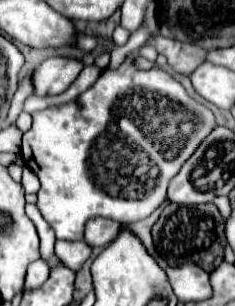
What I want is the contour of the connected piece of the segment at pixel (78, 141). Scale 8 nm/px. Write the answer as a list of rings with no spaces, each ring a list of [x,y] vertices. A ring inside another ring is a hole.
[[[127,55],[117,69],[105,67],[99,79],[77,99],[33,113],[33,127],[23,135],[21,157],[41,181],[37,191],[37,207],[55,231],[55,237],[79,241],[83,239],[85,223],[93,217],[107,217],[121,223],[133,223],[149,217],[167,199],[165,191],[173,175],[179,173],[181,165],[193,155],[213,127],[213,113],[191,99],[177,79],[159,67],[149,71],[137,69],[133,55]],[[135,147],[149,157],[149,163],[155,167],[157,175],[149,175],[147,157],[131,157]]]

